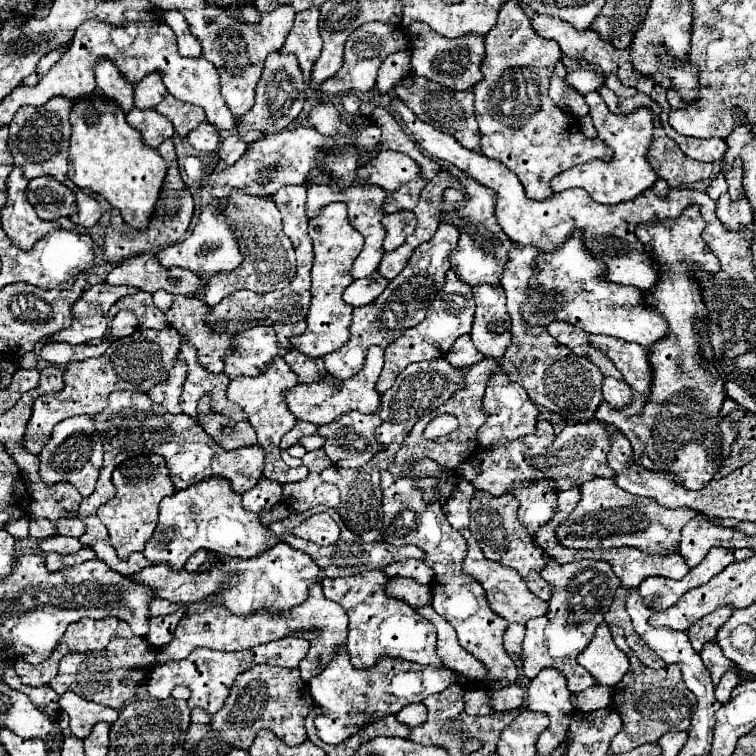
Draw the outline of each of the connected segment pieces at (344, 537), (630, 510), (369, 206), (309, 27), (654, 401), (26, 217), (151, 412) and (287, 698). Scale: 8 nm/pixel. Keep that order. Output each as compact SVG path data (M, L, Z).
M286 522L286 524L274 524L272 530L276 532L276 536L282 536L282 540L288 542L290 546L308 552L310 558L322 568L322 572L324 572L328 578L362 574L362 572L372 570L372 568L386 568L388 564L400 562L400 560L406 560L406 558L416 558L416 560L422 560L422 558L424 558L424 552L420 552L416 546L394 546L394 544L388 544L388 542L366 544L366 542L360 540L360 536L352 534L348 528L342 528L342 534L340 534L338 542L332 544L332 546L316 546L316 544L312 544L312 542L306 542L306 540L296 538L296 536L292 534L292 524L288 524L288 522Z
M596 478L580 486L582 500L568 516L568 520L556 530L558 540L568 548L596 550L596 548L620 548L632 546L648 554L672 552L678 548L680 530L696 512L692 510L666 510L654 500L638 498L616 486L614 478Z
M308 186L308 218L312 218L324 204L330 204L330 202L344 202L348 204L348 212L350 212L350 224L364 236L364 248L362 252L358 254L358 258L354 260L354 266L350 270L350 276L354 280L358 278L366 278L368 274L372 274L380 260L382 260L382 240L386 236L386 228L382 226L382 218L384 218L384 200L386 200L386 190L382 186L348 186L348 188L338 188L338 190L332 190L332 186L316 186L316 188L310 188Z
M308 8L304 12L296 12L294 28L288 34L282 52L296 54L300 68L310 74L314 68L314 62L318 60L322 52L322 38L318 32L318 8Z
M690 206L676 220L656 222L656 224L640 224L636 236L642 244L646 244L648 252L660 264L660 280L652 292L646 292L646 304L660 308L662 316L670 326L668 338L650 348L650 362L654 368L652 390L646 400L642 414L626 416L622 412L614 412L608 404L600 404L596 410L596 418L600 422L608 422L630 440L634 448L634 462L642 464L648 470L660 472L664 468L674 476L676 482L682 482L688 490L702 490L721 468L724 458L730 452L730 444L736 438L734 426L720 418L720 406L724 402L724 388L718 374L712 370L702 370L702 358L712 358L710 346L702 346L702 356L698 354L700 344L696 342L694 320L698 316L706 316L706 308L698 290L698 284L692 280L692 266L698 264L708 272L718 272L720 262L708 250L702 240L704 220L696 206Z
M14 168L6 182L8 198L6 198L6 208L2 210L2 230L6 232L6 236L12 240L12 244L18 250L24 250L24 252L32 250L32 246L42 236L58 228L70 228L80 234L88 234L86 228L72 224L68 218L60 218L52 222L40 220L32 204L28 204L26 200L26 194L24 194L26 186L28 186L28 180L20 172L20 168Z
M124 390L112 392L108 408L104 412L96 414L94 420L96 420L96 428L104 440L104 466L100 470L96 490L88 498L82 498L82 502L80 502L78 518L86 524L86 532L80 536L82 548L90 548L92 542L110 538L106 526L98 520L96 510L116 494L116 488L112 486L112 480L110 480L114 468L120 462L124 462L126 458L136 456L138 452L140 454L150 454L150 452L162 454L166 458L166 462L170 462L176 456L176 474L172 472L172 476L176 476L176 480L174 480L176 490L188 488L208 476L224 476L236 492L244 494L262 476L264 448L260 448L260 444L244 446L238 450L224 450L204 432L204 428L196 422L196 418L192 418L188 414L166 412L164 408L160 408L160 404L152 402L148 398L148 394L124 392Z
M258 664L254 668L244 670L236 678L224 706L212 716L212 728L220 732L226 744L242 750L246 750L252 744L258 730L264 728L272 730L288 746L296 746L306 742L304 720L312 706L314 700L308 696L308 682L302 680L298 668L290 670L270 664Z

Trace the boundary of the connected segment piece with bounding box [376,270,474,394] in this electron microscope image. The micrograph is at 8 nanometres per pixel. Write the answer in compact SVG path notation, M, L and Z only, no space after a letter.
M448 270L446 272L446 284L442 290L436 294L436 300L432 302L426 318L414 326L408 328L396 342L392 342L386 352L384 352L384 368L378 378L378 392L384 394L396 380L396 376L412 362L422 362L422 360L432 360L438 356L446 356L452 344L456 342L458 336L470 334L472 330L472 320L474 320L474 298L472 298L472 288L458 278L456 272Z

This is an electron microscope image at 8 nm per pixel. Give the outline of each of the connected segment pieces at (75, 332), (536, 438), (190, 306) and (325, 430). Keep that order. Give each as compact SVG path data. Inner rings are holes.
M94 284L82 292L80 300L72 306L72 326L64 332L52 336L54 340L68 344L82 344L90 338L102 338L107 329L107 314L110 306L124 298L138 294L138 288L132 286L112 286L112 284Z
M538 420L536 432L532 436L526 436L524 442L528 444L528 452L532 456L548 454L548 446L554 442L554 428L552 428L552 424L546 422L546 420Z
M162 289L153 293L152 296L156 308L160 308L166 314L168 324L174 326L184 338L188 338L196 346L198 356L200 356L200 364L204 368L208 368L208 372L222 372L224 370L224 356L232 354L232 342L236 336L228 334L228 332L216 332L210 324L204 322L206 314L210 312L210 306L204 304L204 300L200 300L198 296L172 295Z
M348 412L336 418L332 424L318 428L318 434L324 436L322 450L328 454L332 466L336 468L360 468L370 462L378 452L378 442L374 430L380 426L376 414Z

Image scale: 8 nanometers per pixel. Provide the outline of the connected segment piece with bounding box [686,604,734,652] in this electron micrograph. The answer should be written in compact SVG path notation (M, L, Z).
M724 604L724 606L716 608L712 614L704 616L702 620L698 620L696 624L692 624L692 626L688 628L686 634L688 634L688 638L690 638L690 644L692 644L694 652L700 652L700 648L702 648L706 642L714 640L718 628L732 616L732 612L734 612L734 606Z

